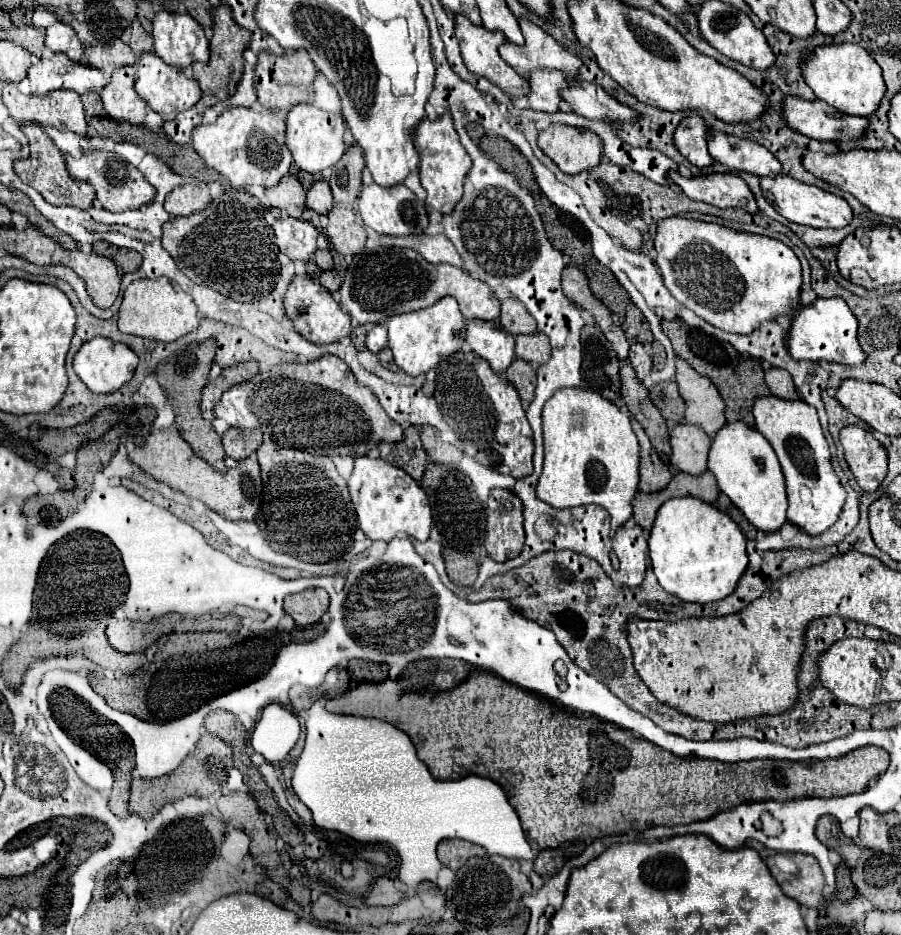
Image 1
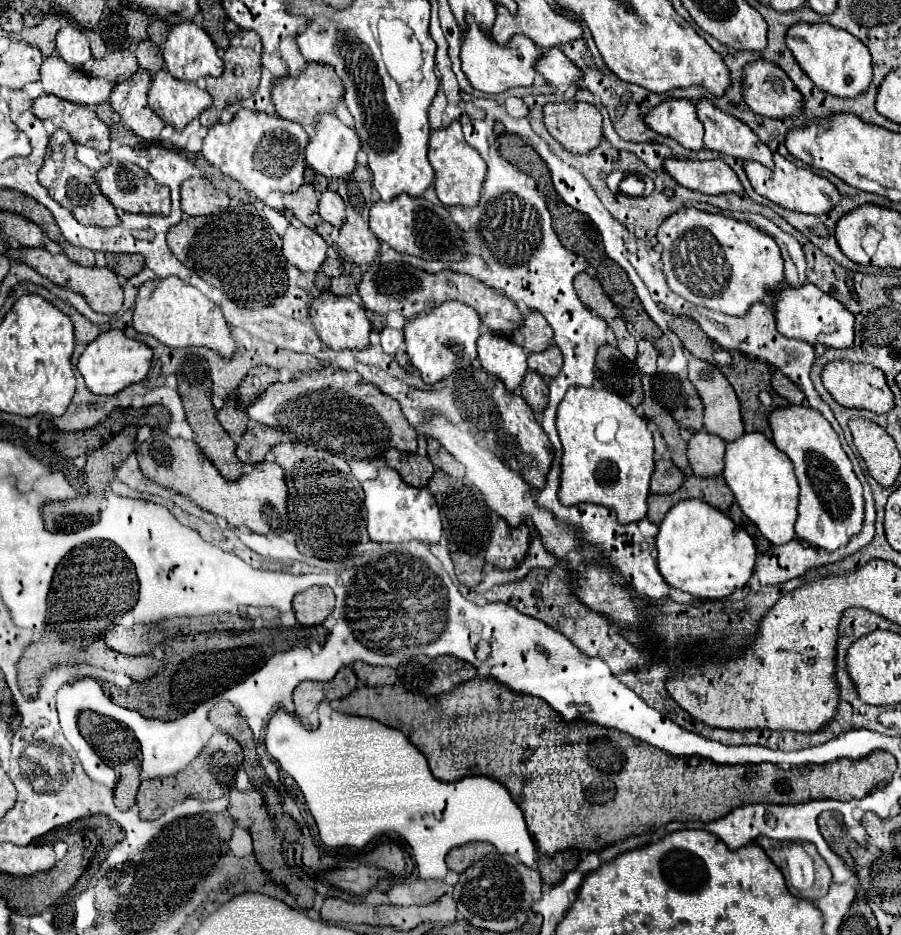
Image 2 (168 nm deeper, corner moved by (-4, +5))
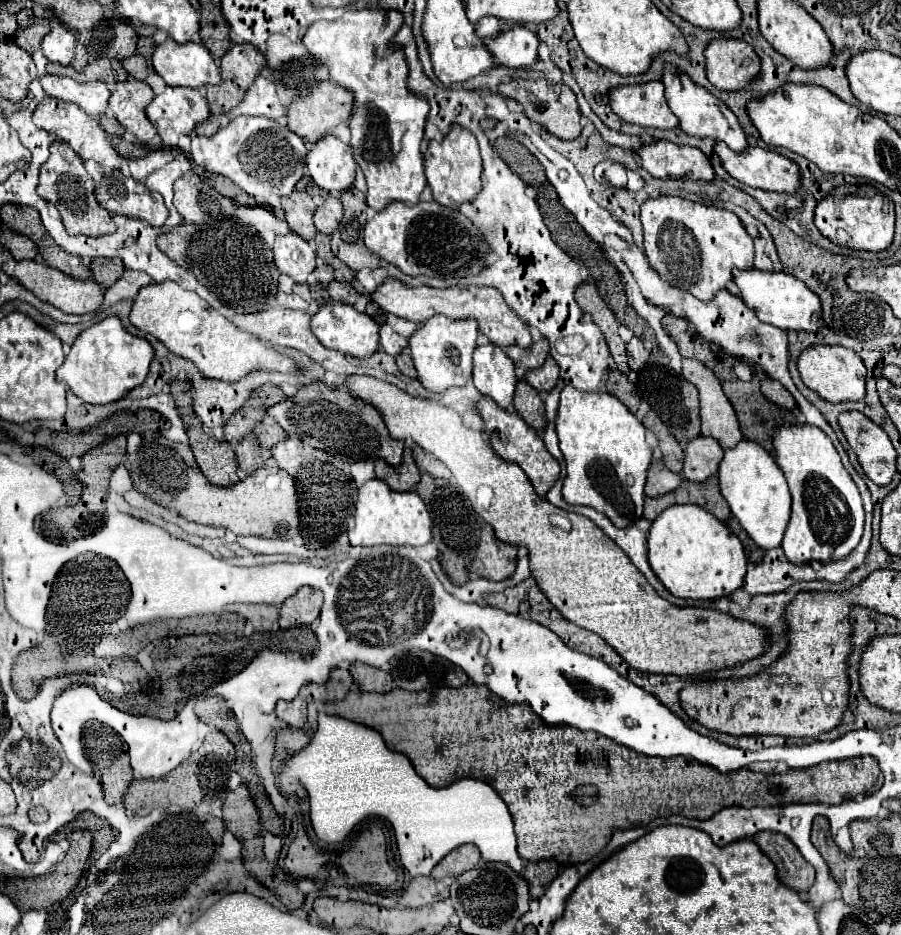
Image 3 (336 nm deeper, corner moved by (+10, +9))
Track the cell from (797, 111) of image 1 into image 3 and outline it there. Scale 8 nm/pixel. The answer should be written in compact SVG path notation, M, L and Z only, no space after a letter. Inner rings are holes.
M712 39L704 57L708 81L718 89L742 89L758 75L758 55L742 39Z

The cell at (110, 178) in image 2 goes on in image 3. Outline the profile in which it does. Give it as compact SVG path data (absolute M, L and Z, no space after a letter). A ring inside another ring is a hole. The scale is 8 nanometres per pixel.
M124 175L106 177L98 185L98 203L114 215L142 219L152 227L162 227L170 217L160 193Z

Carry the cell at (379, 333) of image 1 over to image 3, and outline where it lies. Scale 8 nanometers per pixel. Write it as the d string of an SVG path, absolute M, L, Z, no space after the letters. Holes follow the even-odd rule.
M386 323L386 325L382 325L382 329L380 329L380 347L382 347L382 351L386 351L388 355L396 357L396 355L400 355L402 351L408 349L408 341L406 341L404 337L400 337L398 333L394 333L394 329Z

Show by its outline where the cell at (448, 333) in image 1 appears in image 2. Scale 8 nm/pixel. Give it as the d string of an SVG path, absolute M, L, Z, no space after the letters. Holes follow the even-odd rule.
M446 301L428 313L408 319L404 325L404 345L410 363L420 371L424 383L436 383L448 377L454 369L474 363L476 339L480 335L480 317L476 311L460 301Z

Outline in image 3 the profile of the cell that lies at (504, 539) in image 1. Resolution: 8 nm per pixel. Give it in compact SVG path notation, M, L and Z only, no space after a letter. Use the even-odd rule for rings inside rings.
M490 525L484 527L482 537L478 541L476 557L470 565L470 571L478 573L484 579L490 581L504 581L510 579L516 571L516 545L502 543L494 537L494 531Z

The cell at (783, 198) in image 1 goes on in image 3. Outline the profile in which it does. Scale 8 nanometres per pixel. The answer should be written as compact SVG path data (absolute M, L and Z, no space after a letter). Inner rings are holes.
M718 141L714 145L714 153L720 157L722 167L740 183L758 187L764 191L798 191L798 165L774 151L762 147L746 147L744 151L732 151L726 143Z

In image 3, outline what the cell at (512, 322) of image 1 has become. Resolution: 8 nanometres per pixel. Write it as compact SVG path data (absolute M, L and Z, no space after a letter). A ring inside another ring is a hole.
M546 339L534 343L530 349L522 349L522 347L508 347L506 349L506 355L514 361L516 365L516 373L518 373L518 379L524 379L528 371L532 369L538 369L544 365L546 357L548 357L548 343Z

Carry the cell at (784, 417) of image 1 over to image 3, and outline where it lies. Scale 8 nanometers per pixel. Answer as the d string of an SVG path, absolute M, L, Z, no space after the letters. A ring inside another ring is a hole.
M810 425L780 427L774 435L776 463L786 475L792 493L792 517L782 541L790 563L830 563L846 559L860 543L864 531L864 505L856 483L844 469L832 441Z

